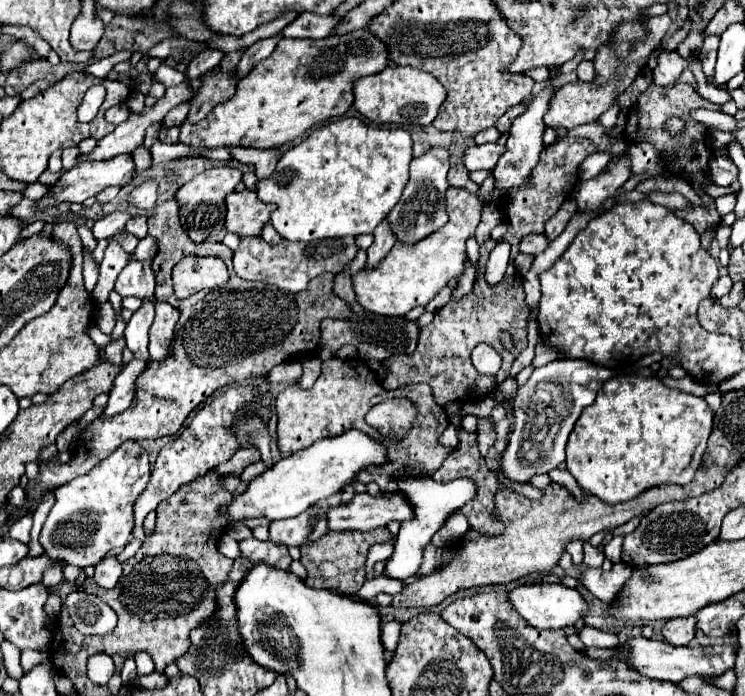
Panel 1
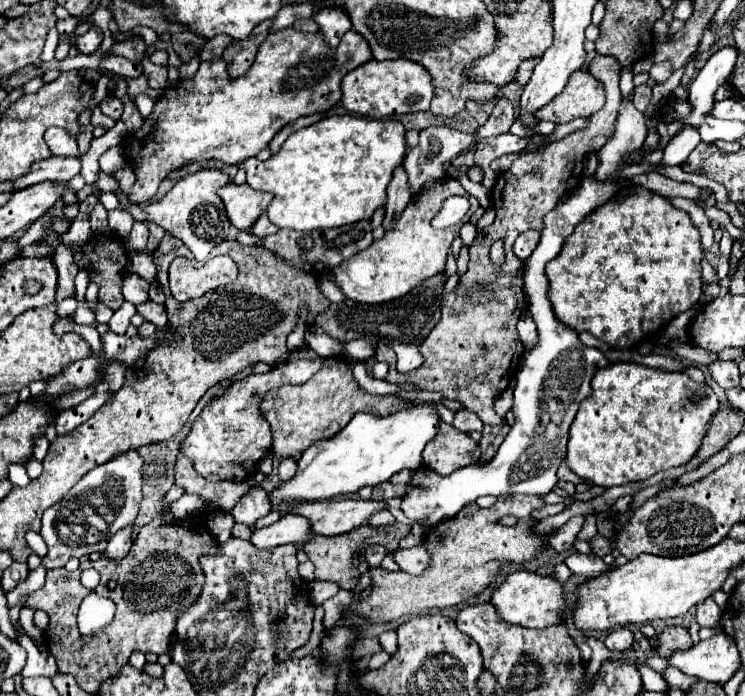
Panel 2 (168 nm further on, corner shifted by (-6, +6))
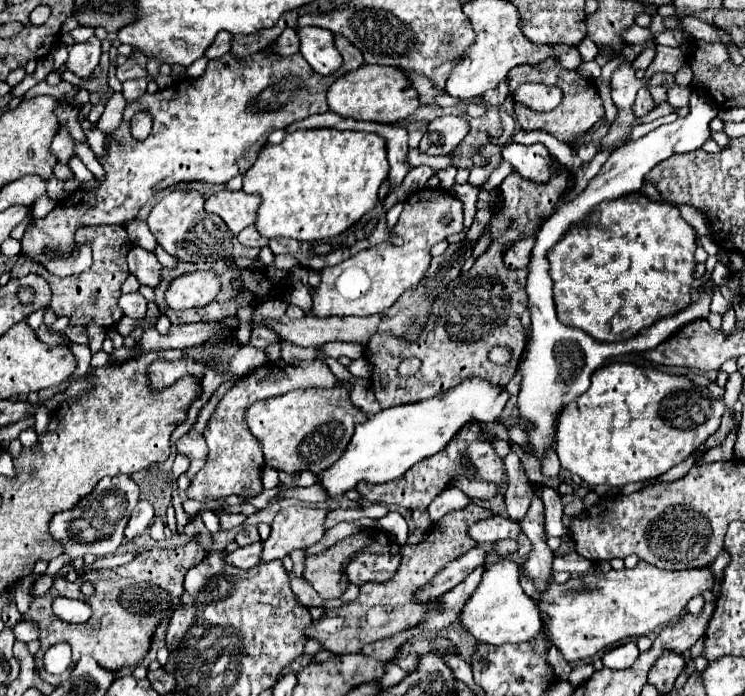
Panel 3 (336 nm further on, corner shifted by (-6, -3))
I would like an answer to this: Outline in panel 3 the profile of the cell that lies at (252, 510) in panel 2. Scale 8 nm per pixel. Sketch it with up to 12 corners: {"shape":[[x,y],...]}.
{"shape":[[220,513],[222,529],[234,529],[244,523],[244,515]]}

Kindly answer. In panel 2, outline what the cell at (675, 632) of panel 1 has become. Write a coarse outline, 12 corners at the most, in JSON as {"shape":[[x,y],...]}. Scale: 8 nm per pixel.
{"shape":[[664,628],[656,652],[668,660],[692,646],[688,628]]}

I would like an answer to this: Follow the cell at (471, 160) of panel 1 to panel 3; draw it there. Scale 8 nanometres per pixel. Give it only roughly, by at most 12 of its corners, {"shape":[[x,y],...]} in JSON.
{"shape":[[542,143],[502,147],[502,157],[526,179],[550,177]]}

